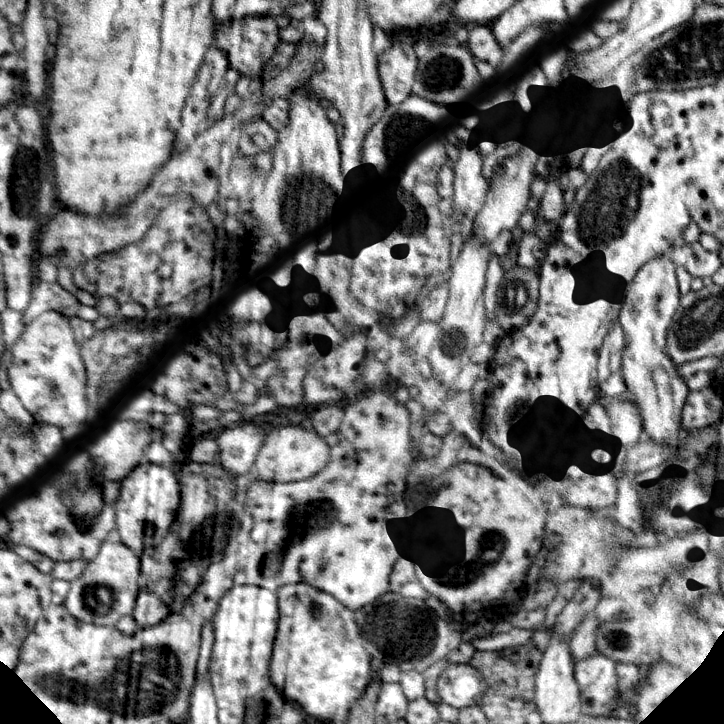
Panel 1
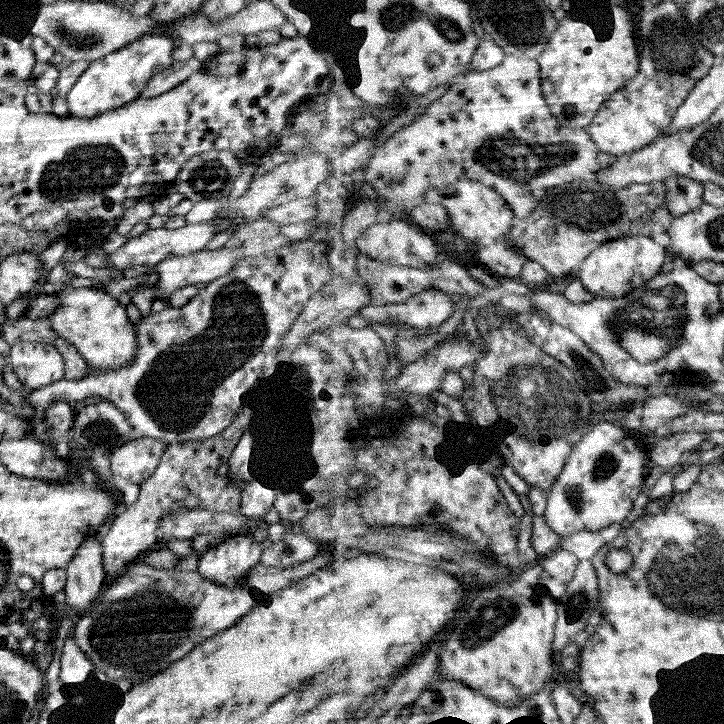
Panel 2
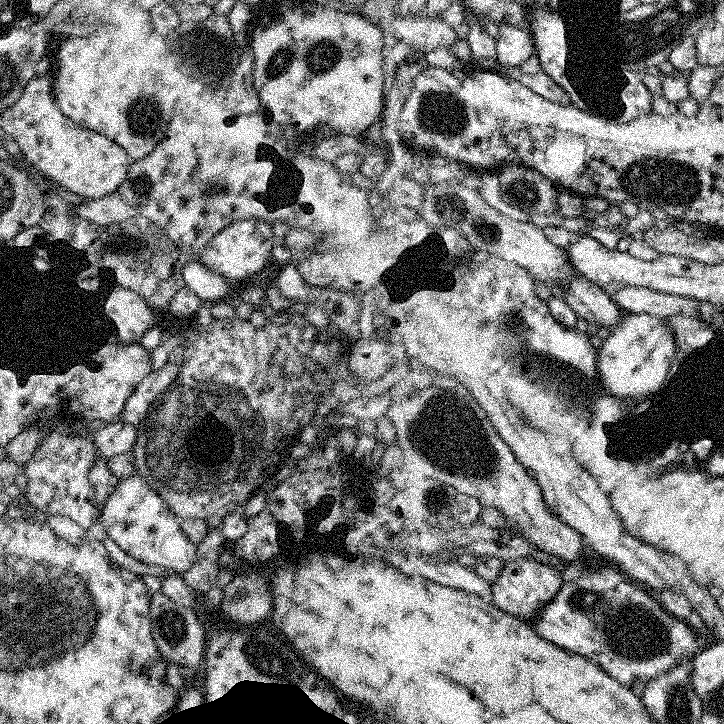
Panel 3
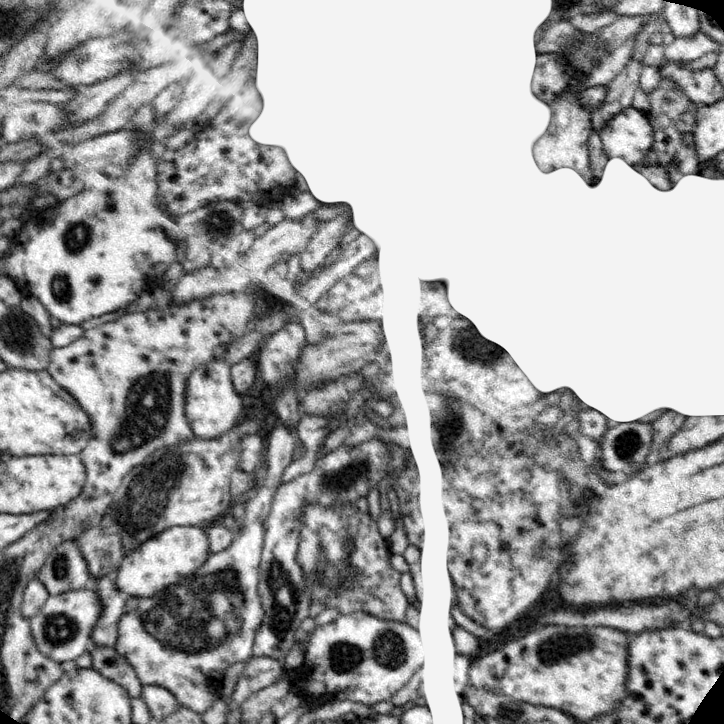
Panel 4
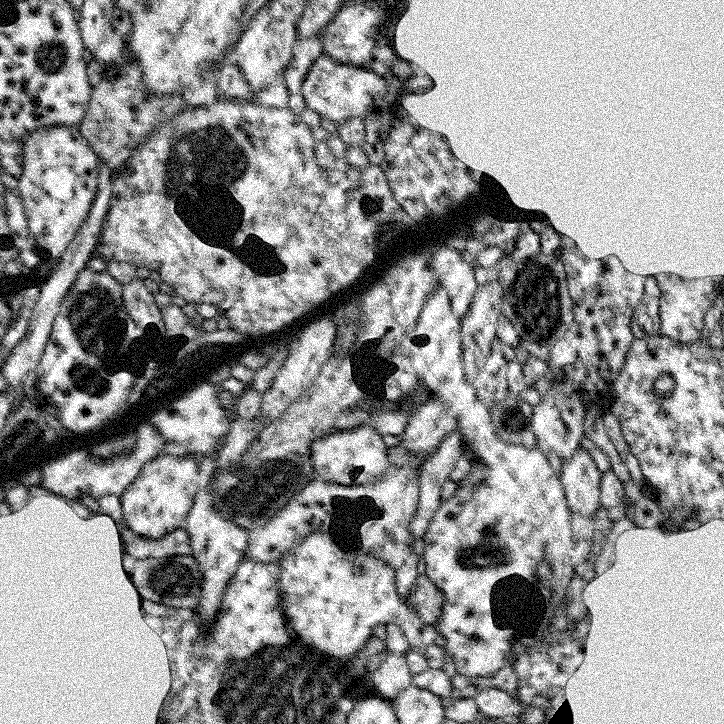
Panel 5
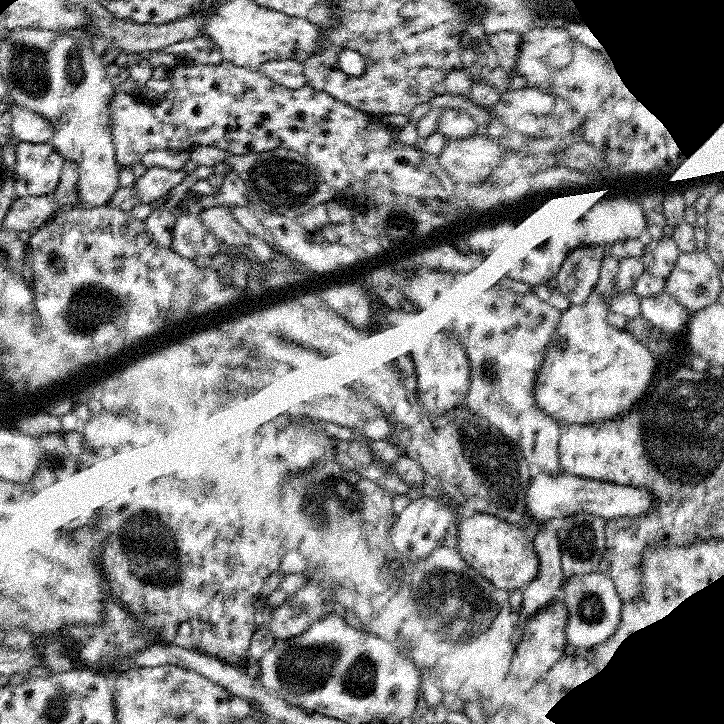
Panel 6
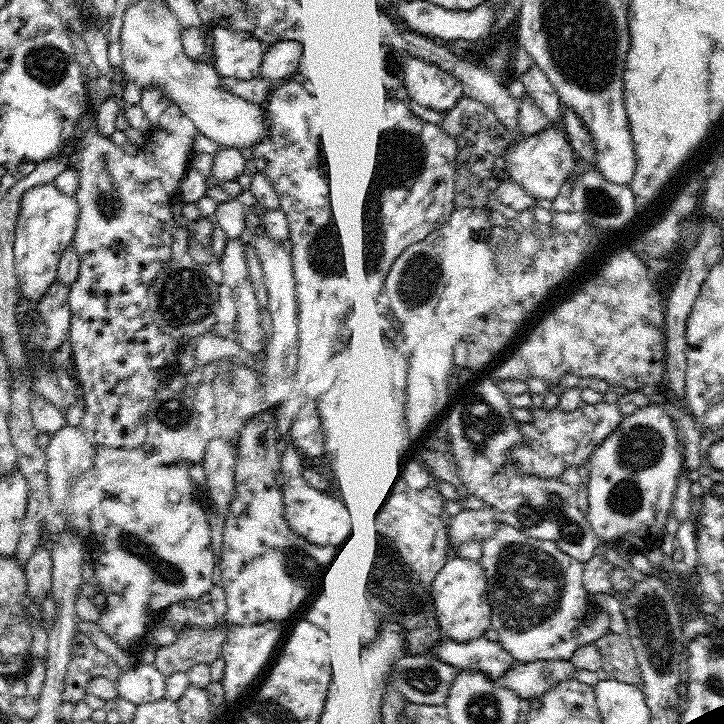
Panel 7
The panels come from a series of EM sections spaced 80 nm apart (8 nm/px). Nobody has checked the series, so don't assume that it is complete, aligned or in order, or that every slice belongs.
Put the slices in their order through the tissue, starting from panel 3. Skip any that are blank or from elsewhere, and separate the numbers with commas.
3, 1, 2, 4, 7, 6, 5

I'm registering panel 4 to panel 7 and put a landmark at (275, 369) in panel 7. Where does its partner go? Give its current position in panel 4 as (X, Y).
(308, 278)

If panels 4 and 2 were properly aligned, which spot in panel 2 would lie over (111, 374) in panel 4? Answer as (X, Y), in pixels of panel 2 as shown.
(497, 113)

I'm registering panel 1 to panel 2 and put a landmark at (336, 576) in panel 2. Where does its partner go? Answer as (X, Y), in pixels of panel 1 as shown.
(170, 113)

